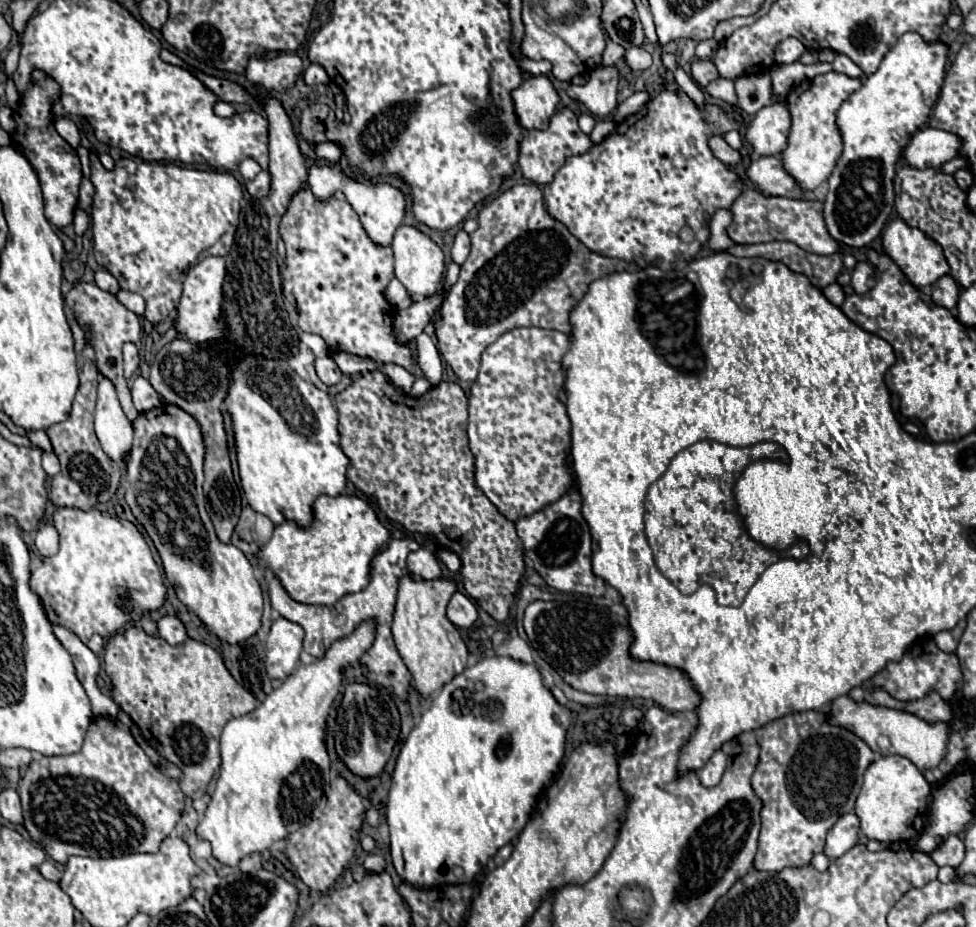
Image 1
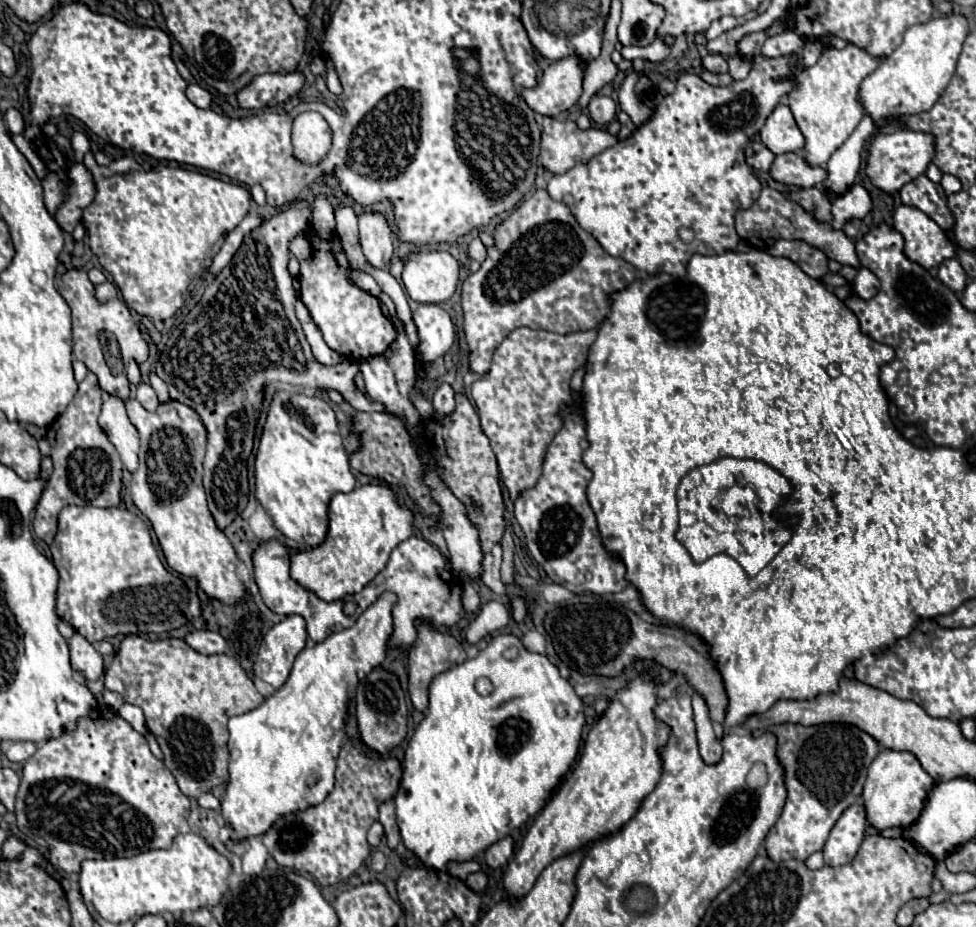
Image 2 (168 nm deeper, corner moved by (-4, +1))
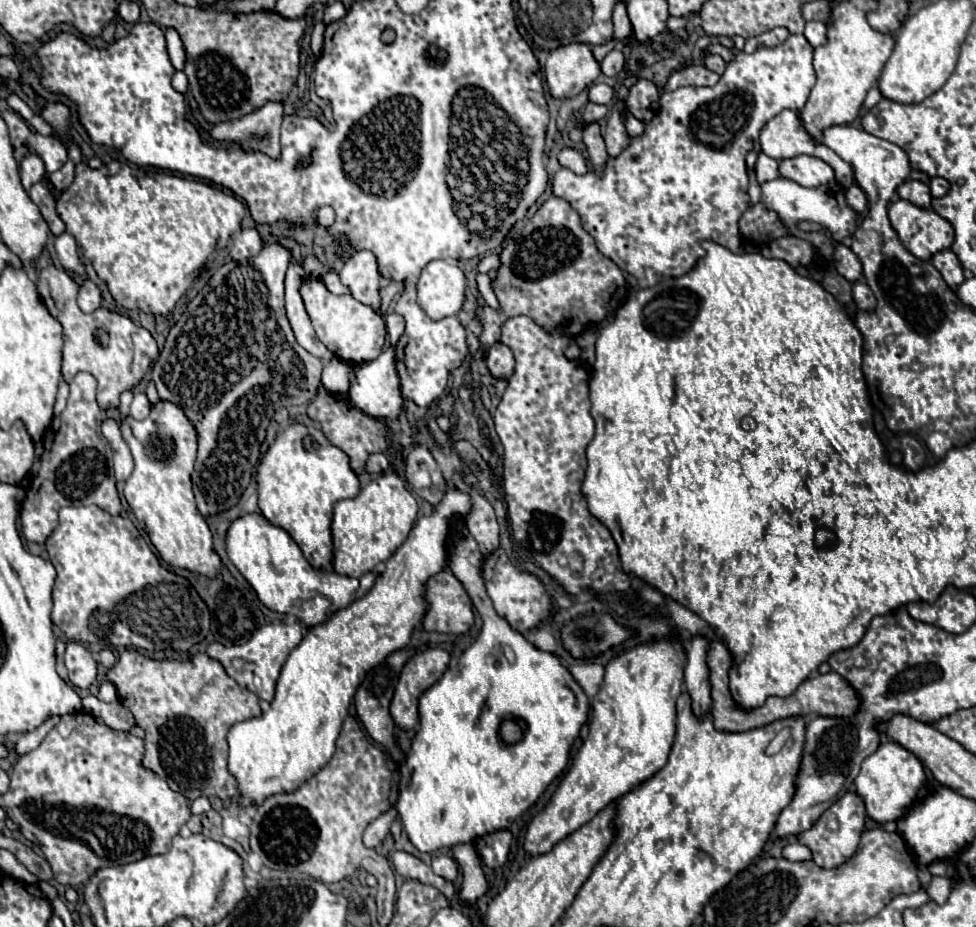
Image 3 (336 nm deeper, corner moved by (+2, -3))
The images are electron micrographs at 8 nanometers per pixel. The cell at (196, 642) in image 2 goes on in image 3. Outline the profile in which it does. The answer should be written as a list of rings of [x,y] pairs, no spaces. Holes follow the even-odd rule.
[[[271,623],[271,625],[265,625],[265,627],[257,629],[245,645],[223,647],[221,643],[211,643],[207,647],[207,655],[221,661],[227,675],[233,677],[239,687],[249,689],[259,699],[271,703],[273,695],[275,695],[275,683],[277,683],[277,677],[281,673],[281,667],[283,667],[287,655],[301,643],[301,639],[303,639],[303,633],[301,633],[299,623],[293,623],[293,625]]]

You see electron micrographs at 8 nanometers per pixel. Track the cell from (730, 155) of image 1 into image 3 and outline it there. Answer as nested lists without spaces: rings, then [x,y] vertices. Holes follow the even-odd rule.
[[[759,153],[757,165],[755,165],[757,181],[759,181],[759,183],[765,183],[765,181],[771,181],[771,179],[777,179],[777,177],[779,177],[777,167],[779,167],[779,161],[767,157],[765,153]]]

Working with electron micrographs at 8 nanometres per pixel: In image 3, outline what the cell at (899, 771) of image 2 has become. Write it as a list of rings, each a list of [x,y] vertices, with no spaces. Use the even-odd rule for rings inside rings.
[[[883,741],[879,749],[863,761],[861,771],[855,779],[855,787],[865,801],[867,815],[877,823],[887,823],[899,819],[903,815],[903,809],[909,809],[915,803],[917,791],[925,785],[925,779],[925,769],[911,751],[895,741]]]

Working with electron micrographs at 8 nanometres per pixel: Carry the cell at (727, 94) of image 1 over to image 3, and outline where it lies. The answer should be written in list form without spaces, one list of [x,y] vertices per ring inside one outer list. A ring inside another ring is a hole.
[[[689,65],[679,71],[675,71],[667,81],[667,91],[675,91],[683,85],[705,85],[713,87],[719,81],[719,75],[709,71],[705,65]]]

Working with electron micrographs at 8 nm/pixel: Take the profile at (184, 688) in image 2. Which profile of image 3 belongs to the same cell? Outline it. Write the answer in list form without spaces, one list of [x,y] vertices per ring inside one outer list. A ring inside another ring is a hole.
[[[125,649],[113,669],[107,671],[105,681],[113,683],[119,693],[119,701],[133,713],[137,725],[145,731],[145,757],[143,765],[169,783],[169,787],[189,801],[205,795],[219,799],[233,799],[239,795],[237,779],[227,769],[227,731],[241,721],[261,715],[259,699],[247,689],[237,687],[223,665],[211,659],[207,653],[197,653],[185,661],[151,661],[135,649]]]

